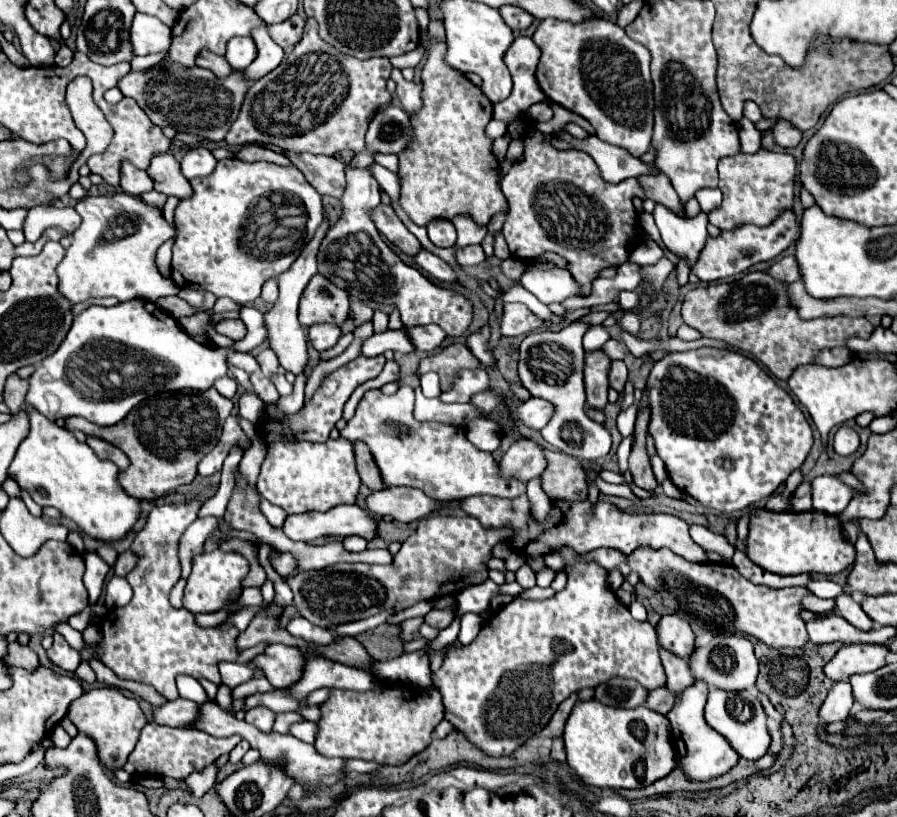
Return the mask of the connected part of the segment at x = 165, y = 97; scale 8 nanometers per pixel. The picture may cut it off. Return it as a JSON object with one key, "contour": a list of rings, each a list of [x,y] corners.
{"contour":[[[170,64],[166,68],[154,66],[146,72],[130,72],[118,82],[118,88],[124,96],[134,98],[154,124],[162,128],[172,126],[178,132],[220,142],[230,130],[230,114],[232,122],[238,116],[248,84],[238,70],[234,70],[228,78],[216,78],[212,72],[198,66],[186,68],[180,64]]]}

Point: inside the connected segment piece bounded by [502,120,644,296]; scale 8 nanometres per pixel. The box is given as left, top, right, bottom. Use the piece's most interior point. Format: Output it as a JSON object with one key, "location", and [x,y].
{"location":[558,201]}

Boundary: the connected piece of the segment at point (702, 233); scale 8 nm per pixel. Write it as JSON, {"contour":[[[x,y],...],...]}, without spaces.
{"contour":[[[656,204],[652,216],[656,220],[666,248],[678,254],[680,258],[688,258],[692,266],[708,238],[706,214],[700,212],[696,218],[682,218],[676,212],[670,212],[670,208]]]}

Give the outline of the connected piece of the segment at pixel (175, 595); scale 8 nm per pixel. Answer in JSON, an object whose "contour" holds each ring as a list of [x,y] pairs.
{"contour":[[[180,579],[170,591],[170,603],[176,608],[183,607],[184,588],[186,586],[186,580]]]}

